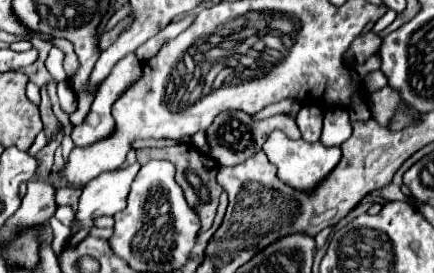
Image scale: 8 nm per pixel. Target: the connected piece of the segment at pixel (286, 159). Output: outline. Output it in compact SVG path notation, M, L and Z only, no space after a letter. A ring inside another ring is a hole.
M273 131L269 135L269 139L263 145L263 151L269 157L269 161L277 167L277 177L283 183L287 183L289 187L295 187L297 191L303 191L303 193L313 191L323 179L327 179L327 175L337 167L337 163L341 159L339 147L325 147L319 141L317 143L307 143L303 139L291 141L281 131Z

